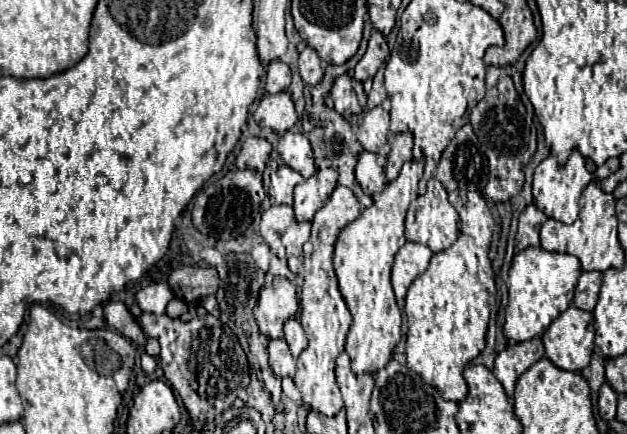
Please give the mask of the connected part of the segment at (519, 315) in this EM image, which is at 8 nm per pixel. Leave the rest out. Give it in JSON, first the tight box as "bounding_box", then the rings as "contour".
{"bounding_box":[504,246,582,342],"contour":[[[528,246],[526,250],[518,252],[512,258],[510,264],[510,278],[508,278],[508,292],[510,302],[506,308],[506,324],[504,324],[504,336],[512,342],[524,342],[526,338],[540,336],[546,326],[566,306],[572,304],[574,298],[574,286],[582,274],[580,260],[566,252],[548,252],[544,248]]]}

